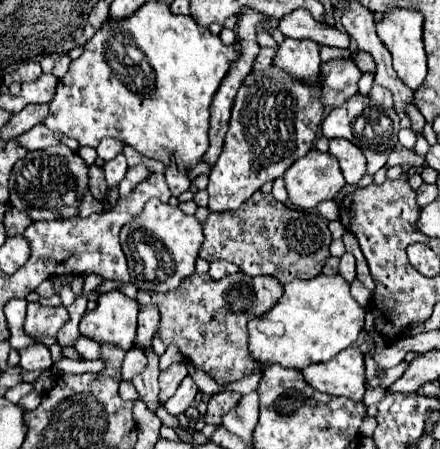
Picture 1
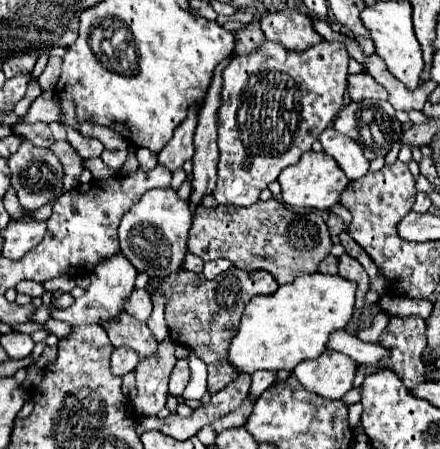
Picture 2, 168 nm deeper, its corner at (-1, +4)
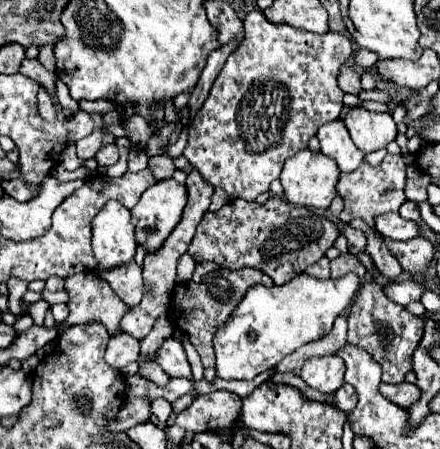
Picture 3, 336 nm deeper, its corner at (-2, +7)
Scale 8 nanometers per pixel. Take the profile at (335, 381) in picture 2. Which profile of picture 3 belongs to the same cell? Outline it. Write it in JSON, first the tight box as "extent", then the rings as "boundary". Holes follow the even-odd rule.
{"extent":[301,355,343,393],"boundary":[[[325,355],[307,359],[301,369],[301,379],[321,393],[335,393],[343,385],[343,373],[343,359],[337,355]]]}

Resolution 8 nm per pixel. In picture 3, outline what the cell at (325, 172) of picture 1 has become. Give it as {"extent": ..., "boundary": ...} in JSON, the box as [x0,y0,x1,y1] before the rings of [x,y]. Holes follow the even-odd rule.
{"extent":[281,149,339,209],"boundary":[[[309,149],[299,151],[295,157],[289,157],[285,161],[283,173],[281,173],[281,183],[285,189],[285,197],[289,203],[293,205],[303,205],[309,209],[327,209],[333,201],[333,197],[337,195],[335,185],[339,181],[339,169],[335,165],[335,161],[331,161],[329,157],[325,157],[321,151],[313,153]]]}

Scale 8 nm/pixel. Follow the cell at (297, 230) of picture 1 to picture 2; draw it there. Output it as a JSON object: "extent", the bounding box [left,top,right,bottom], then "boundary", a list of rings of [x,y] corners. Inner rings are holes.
{"extent":[188,198,332,284],"boundary":[[[270,198],[266,202],[258,200],[252,206],[216,206],[216,208],[202,208],[198,206],[192,218],[190,238],[188,238],[188,250],[202,260],[216,260],[216,258],[228,258],[236,268],[242,270],[266,270],[270,272],[280,284],[292,282],[300,274],[314,274],[318,270],[318,264],[330,254],[332,240],[328,226],[324,218],[316,212],[294,212],[288,210],[278,200]]]}

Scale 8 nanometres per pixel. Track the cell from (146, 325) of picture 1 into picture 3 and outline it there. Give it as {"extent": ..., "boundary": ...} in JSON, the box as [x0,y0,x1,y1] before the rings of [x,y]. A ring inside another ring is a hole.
{"extent":[103,261,143,305],"boundary":[[[135,261],[127,265],[119,265],[119,269],[107,269],[103,279],[109,287],[117,293],[117,297],[127,305],[137,305],[143,295],[143,281],[141,281],[141,267]]]}

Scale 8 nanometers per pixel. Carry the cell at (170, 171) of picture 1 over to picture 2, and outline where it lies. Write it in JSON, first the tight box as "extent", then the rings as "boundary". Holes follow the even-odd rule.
{"extent":[158,108,198,172],"boundary":[[[190,108],[188,118],[174,130],[172,140],[158,154],[158,162],[162,166],[166,166],[170,172],[182,168],[182,164],[192,158],[192,154],[194,154],[192,140],[194,140],[196,122],[198,122],[198,112],[196,112],[196,108]]]}

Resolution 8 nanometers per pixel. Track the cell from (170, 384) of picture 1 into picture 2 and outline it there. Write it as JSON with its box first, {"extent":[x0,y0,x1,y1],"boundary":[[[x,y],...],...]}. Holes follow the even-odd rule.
{"extent":[132,338,174,416],"boundary":[[[166,338],[158,344],[158,352],[152,358],[140,360],[136,366],[136,386],[138,398],[132,402],[136,414],[152,416],[166,406],[170,372],[174,370],[174,342]]]}

